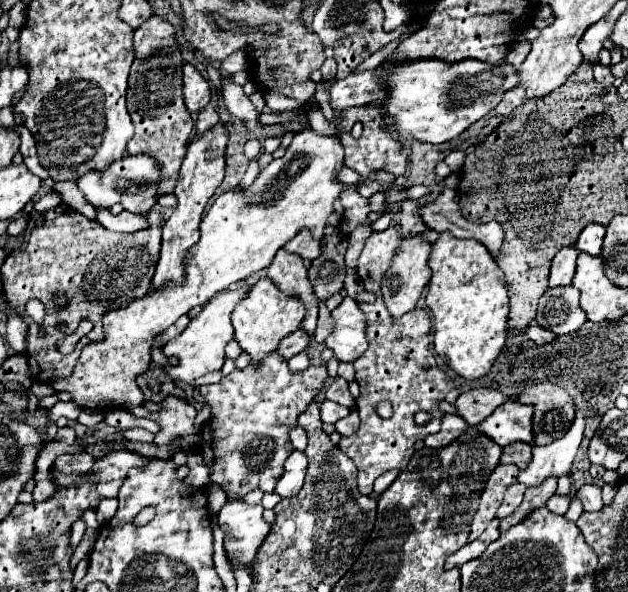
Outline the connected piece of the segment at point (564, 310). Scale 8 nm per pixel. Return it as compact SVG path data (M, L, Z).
M556 286L546 290L538 302L536 324L554 334L572 334L584 322L586 314L578 306L578 290L574 286Z

